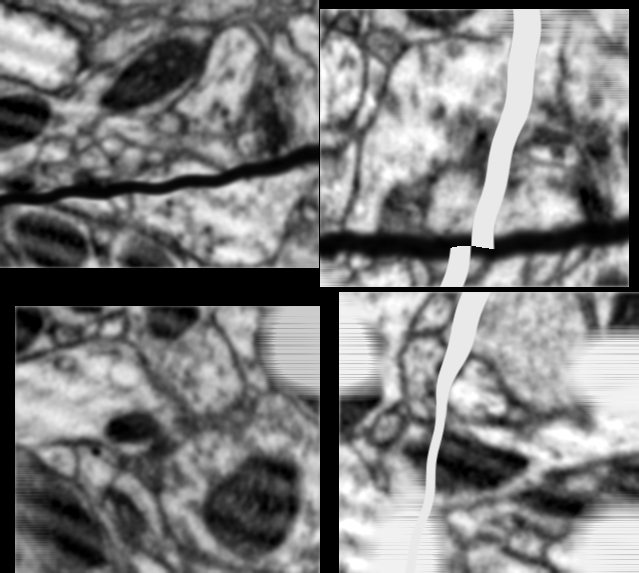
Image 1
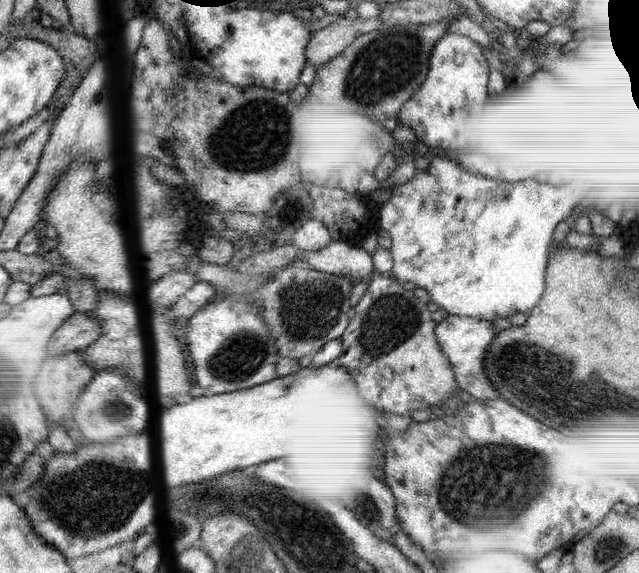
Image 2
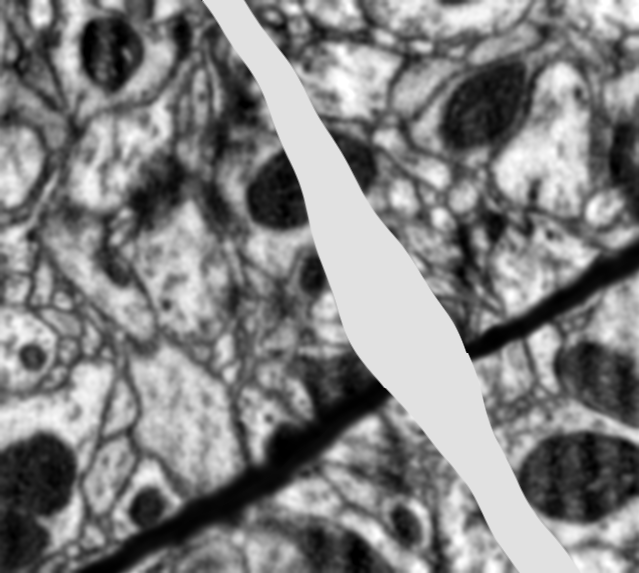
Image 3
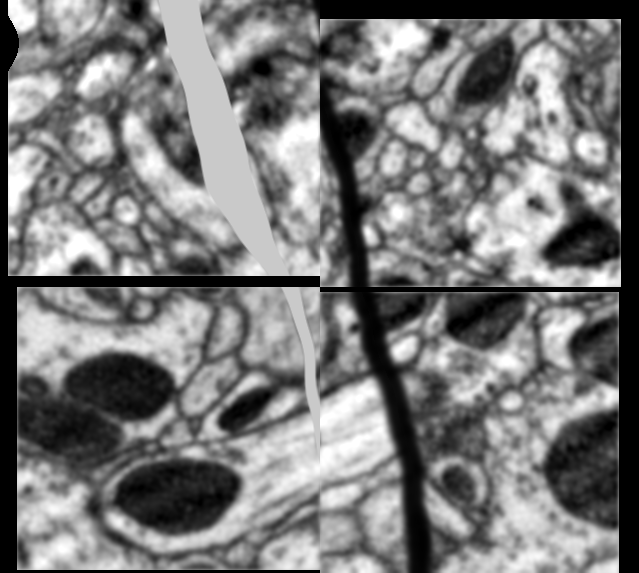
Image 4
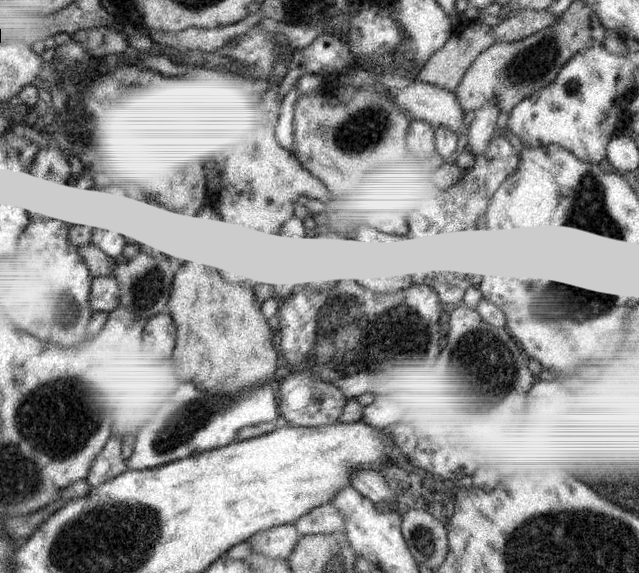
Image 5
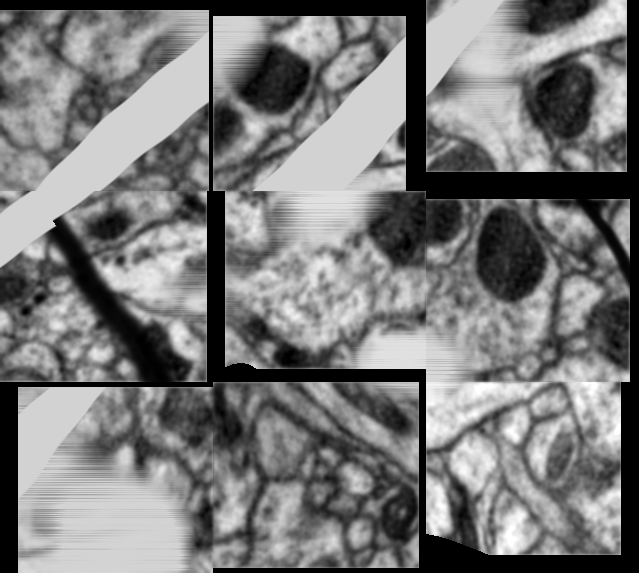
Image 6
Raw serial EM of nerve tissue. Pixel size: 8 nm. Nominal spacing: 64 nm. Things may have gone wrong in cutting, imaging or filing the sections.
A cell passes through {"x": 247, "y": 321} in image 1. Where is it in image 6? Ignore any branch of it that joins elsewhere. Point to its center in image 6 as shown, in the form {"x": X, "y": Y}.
{"x": 578, "y": 293}

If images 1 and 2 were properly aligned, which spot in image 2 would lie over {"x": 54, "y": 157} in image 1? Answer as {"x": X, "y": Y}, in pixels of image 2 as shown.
{"x": 317, "y": 181}

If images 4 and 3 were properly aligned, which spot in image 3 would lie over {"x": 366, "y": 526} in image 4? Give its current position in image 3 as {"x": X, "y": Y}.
{"x": 255, "y": 562}

